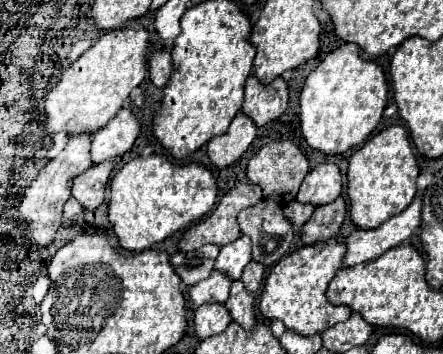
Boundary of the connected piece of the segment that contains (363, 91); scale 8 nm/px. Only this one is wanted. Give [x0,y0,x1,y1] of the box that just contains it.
[300,43,388,155]

